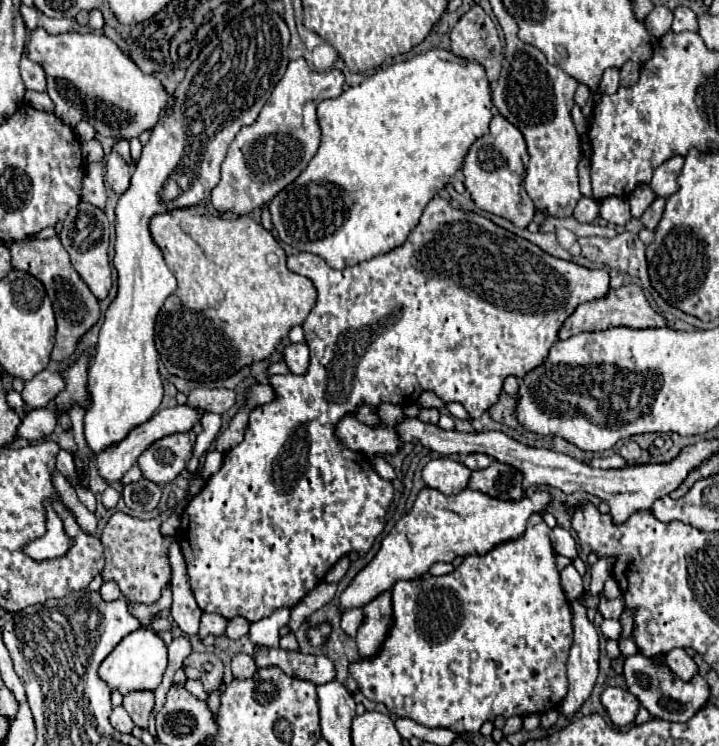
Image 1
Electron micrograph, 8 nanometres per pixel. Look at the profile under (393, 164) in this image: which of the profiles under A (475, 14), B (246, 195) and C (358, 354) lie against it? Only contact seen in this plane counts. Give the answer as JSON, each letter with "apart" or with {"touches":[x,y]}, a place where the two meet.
{"A":{"touches":[473,62]},"B":{"touches":[317,147]},"C":{"touches":[376,254]}}

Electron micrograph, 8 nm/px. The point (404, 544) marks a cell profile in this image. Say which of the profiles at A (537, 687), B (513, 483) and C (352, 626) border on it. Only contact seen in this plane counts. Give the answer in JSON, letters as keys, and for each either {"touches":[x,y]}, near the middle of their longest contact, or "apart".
{"A":{"touches":[505,541]},"B":{"touches":[493,496]},"C":{"touches":[351,608]}}

